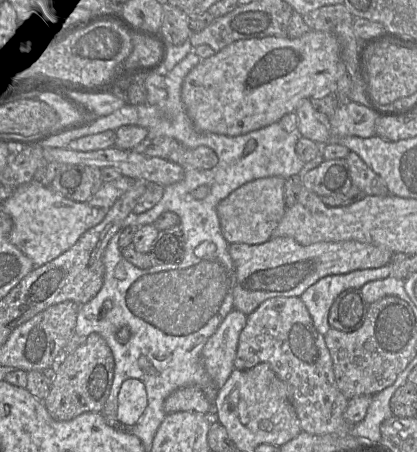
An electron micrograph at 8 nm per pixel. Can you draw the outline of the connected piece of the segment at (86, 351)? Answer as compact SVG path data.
M92 333L56 369L48 396L43 403L57 421L70 421L86 412L102 412L114 378L115 361L105 339Z

